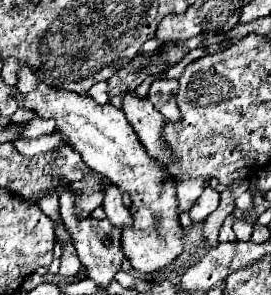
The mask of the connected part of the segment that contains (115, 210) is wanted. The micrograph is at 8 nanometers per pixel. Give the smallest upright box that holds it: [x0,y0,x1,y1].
[101,178,131,228]

